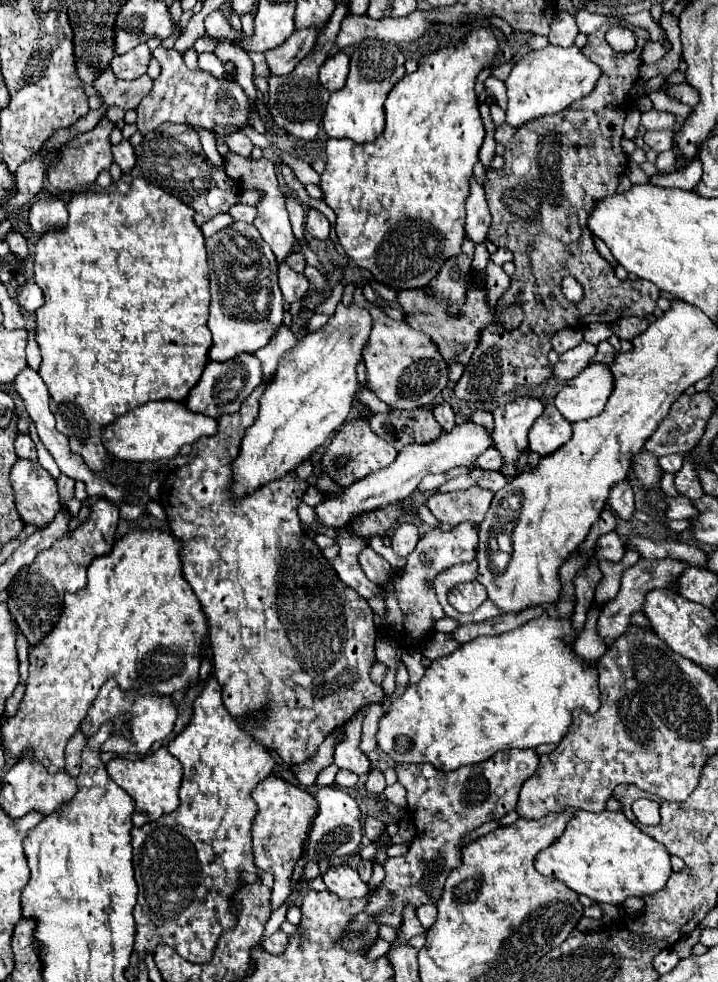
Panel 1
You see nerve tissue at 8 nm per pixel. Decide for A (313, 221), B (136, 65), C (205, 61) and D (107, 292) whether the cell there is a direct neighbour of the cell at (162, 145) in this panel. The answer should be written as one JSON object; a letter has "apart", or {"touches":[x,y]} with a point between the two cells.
{"A":"apart","B":"apart","C":"apart","D":{"touches":[163,191]}}

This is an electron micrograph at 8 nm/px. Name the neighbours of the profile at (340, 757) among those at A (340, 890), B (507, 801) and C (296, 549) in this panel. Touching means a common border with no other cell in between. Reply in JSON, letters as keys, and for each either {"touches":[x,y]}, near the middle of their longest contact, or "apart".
{"A":"apart","B":"apart","C":{"touches":[353,716]}}

